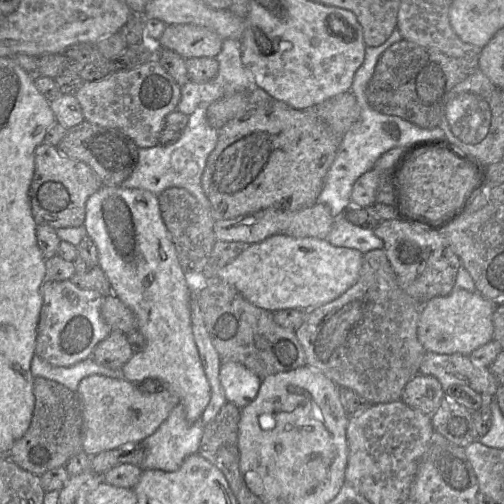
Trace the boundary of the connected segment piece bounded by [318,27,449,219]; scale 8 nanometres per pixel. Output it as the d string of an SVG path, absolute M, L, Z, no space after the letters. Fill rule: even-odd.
M396 27L391 36L382 45L377 47L366 46L364 61L354 76L351 91L360 107L360 118L342 137L335 160L327 173L323 189L318 197L318 202L326 205L335 219L340 218L343 212L352 205L351 193L354 183L363 174L373 169L375 162L382 154L392 148L401 147L399 143L408 140L410 140L410 145L427 140L449 142L441 128L423 129L417 127L398 116L385 115L375 111L367 101L366 88L380 55L401 39L400 31ZM409 129L410 135L408 135Z

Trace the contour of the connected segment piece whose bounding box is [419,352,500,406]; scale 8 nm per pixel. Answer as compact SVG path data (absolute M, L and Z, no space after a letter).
M426 352L419 374L434 376L445 395L454 399L454 389L471 388L482 398L482 406L489 406L495 399L499 383L489 367L474 364L469 356Z

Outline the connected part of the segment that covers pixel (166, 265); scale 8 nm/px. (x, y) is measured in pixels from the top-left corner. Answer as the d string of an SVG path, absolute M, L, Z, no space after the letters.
M103 185L86 202L83 226L97 247L98 267L106 275L112 293L132 310L137 320L137 330L145 338L145 348L132 354L120 369L122 378L131 383L146 378L160 380L164 387L178 398L189 423L201 420L210 400L210 387L192 332L192 289L186 281L186 274L181 268L175 246L162 219L157 196L148 190Z

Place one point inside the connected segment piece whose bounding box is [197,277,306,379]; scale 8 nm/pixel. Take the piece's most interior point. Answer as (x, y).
(240, 332)

